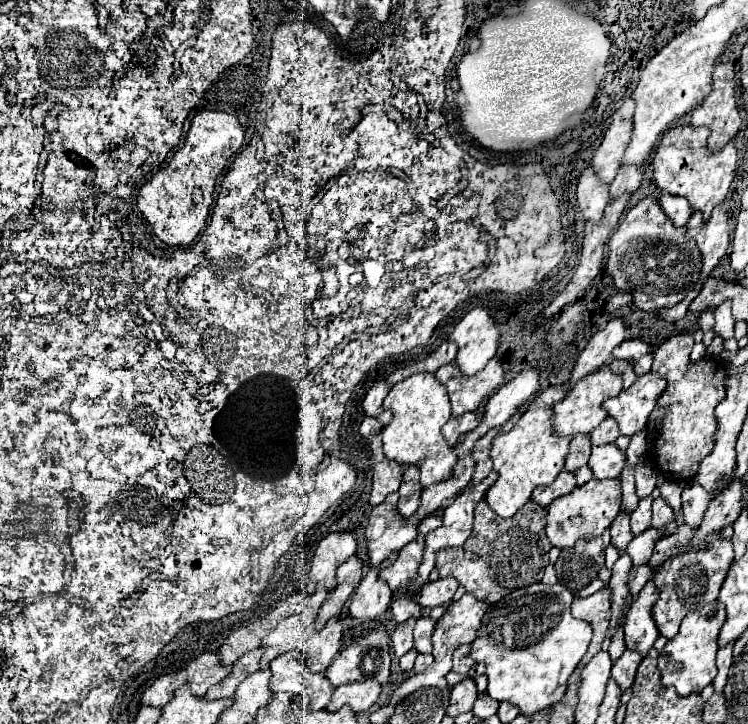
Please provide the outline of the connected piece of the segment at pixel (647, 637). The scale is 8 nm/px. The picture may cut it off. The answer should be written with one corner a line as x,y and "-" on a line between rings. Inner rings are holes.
650,579
644,585
644,589
640,591
638,599
632,603
632,607
626,615
626,623
624,623
626,649
638,651
642,657
650,651
650,647
654,645
654,641
660,635
652,621
652,615
650,615
656,597
658,597
658,589
654,587
654,581

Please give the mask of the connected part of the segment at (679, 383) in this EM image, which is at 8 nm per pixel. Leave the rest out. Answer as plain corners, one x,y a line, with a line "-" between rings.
674,335
654,351
652,363
652,369
668,379
668,387
658,403
668,405
670,413
662,423
662,431
654,441
650,457
660,467
660,471
670,473
670,477
674,479
678,477
678,481
692,481
700,467
700,459
712,453
716,435
714,409
716,403
720,403
720,399
724,399
726,395
726,371
722,365
714,363
714,359
702,359
700,363
688,365
692,345
692,335

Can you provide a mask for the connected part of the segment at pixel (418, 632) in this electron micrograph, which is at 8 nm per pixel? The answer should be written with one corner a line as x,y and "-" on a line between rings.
420,617
414,627
414,649
418,653
432,653
432,631
436,629
436,619

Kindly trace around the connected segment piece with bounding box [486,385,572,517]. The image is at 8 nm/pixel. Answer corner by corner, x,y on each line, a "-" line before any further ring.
550,385
540,391
538,397
528,405
526,413
520,421
508,431
494,439
492,443
492,461
498,471
498,481
488,489
486,501
500,517
512,517
518,509
522,509
532,491
538,485
550,485
556,475
564,469
564,459
568,455
568,445
572,437
558,437
552,429
552,407
566,397
568,389
564,385

